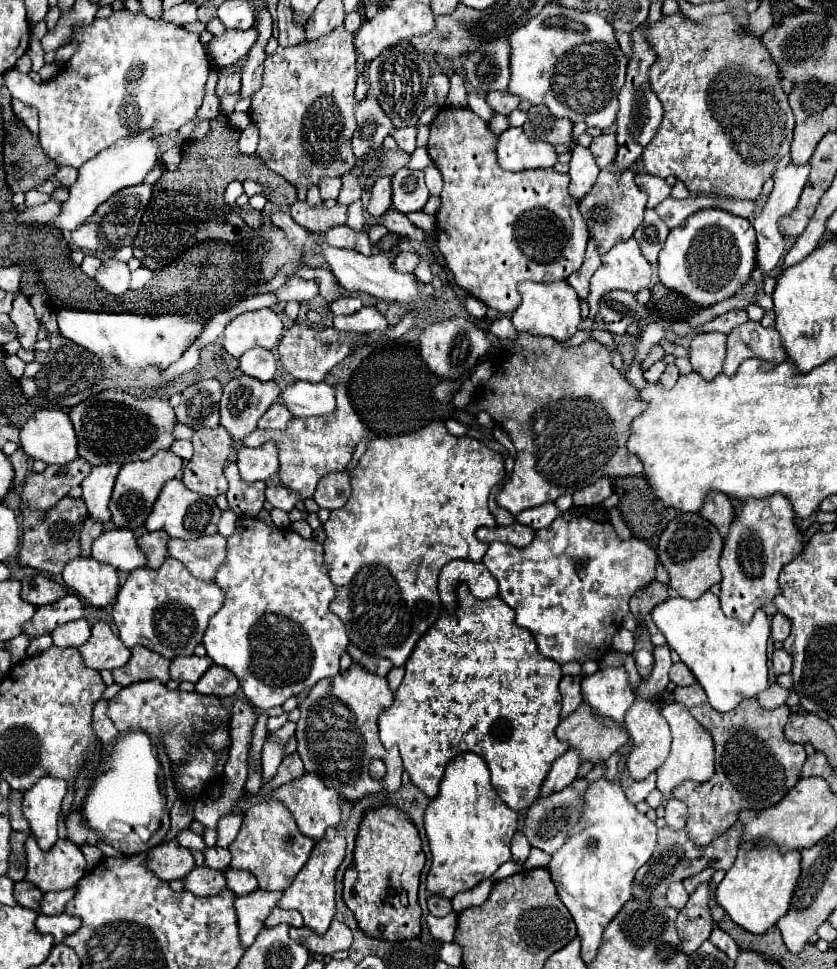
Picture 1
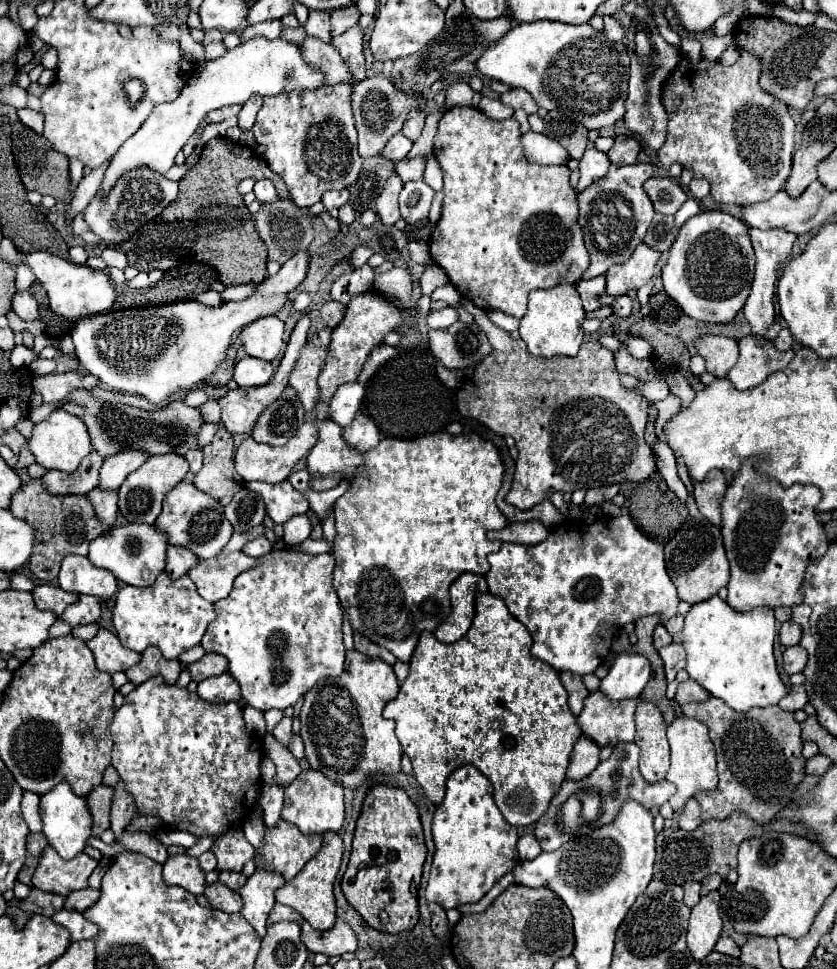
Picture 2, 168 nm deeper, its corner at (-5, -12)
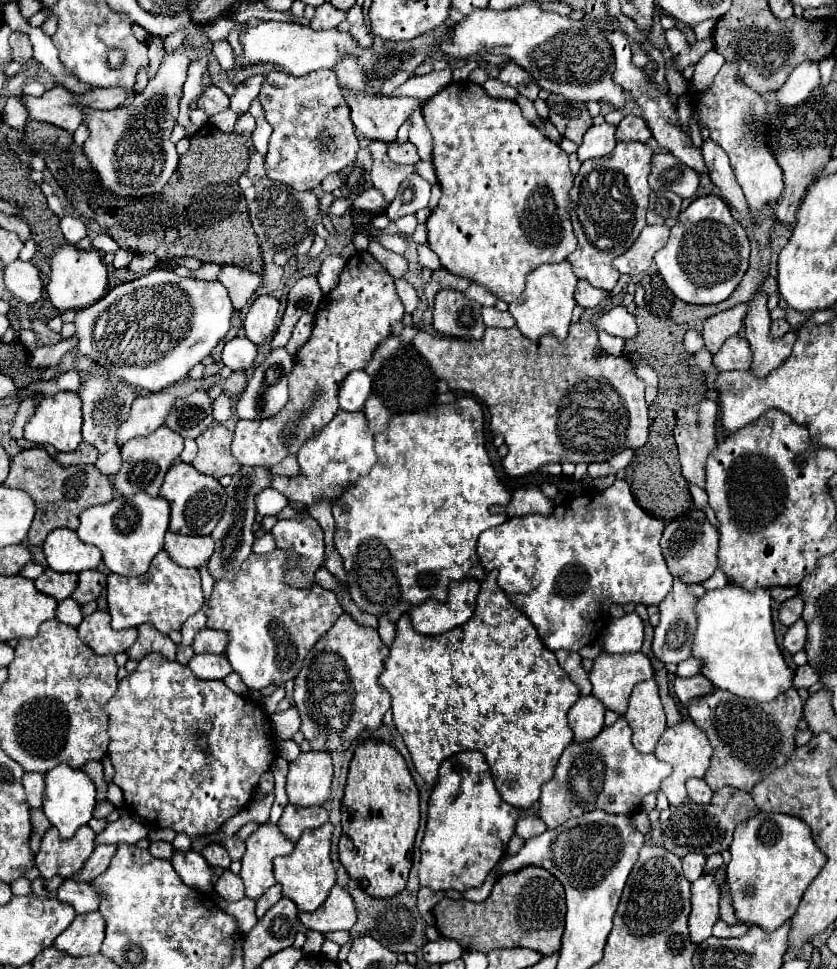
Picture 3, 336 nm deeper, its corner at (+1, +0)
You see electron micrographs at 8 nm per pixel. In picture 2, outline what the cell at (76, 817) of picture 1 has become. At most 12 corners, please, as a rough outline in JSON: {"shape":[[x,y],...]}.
{"shape":[[97,786],[87,796],[91,834],[109,830],[113,788]]}

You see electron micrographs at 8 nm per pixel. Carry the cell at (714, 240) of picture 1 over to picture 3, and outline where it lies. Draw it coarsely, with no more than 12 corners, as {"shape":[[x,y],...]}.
{"shape":[[695,198],[655,254],[687,304],[731,296],[749,266],[723,198]]}

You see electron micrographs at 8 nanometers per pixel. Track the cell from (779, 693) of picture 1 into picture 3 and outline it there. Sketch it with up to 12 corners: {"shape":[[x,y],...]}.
{"shape":[[809,664],[795,672],[795,688],[811,688],[819,682],[817,670]]}

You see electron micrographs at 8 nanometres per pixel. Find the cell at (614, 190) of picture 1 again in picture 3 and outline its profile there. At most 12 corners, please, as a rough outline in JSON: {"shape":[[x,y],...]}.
{"shape":[[617,142],[571,188],[577,278],[613,290],[611,262],[647,224],[647,144]]}

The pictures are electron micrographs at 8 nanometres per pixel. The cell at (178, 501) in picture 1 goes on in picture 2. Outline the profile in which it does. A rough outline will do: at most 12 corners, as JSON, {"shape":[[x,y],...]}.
{"shape":[[177,484],[155,522],[169,544],[213,558],[233,534],[219,500]]}

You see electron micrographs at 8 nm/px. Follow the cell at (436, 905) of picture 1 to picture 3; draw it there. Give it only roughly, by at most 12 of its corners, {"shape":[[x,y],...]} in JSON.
{"shape":[[419,890],[419,912],[427,924],[435,924],[433,908],[445,892]]}

